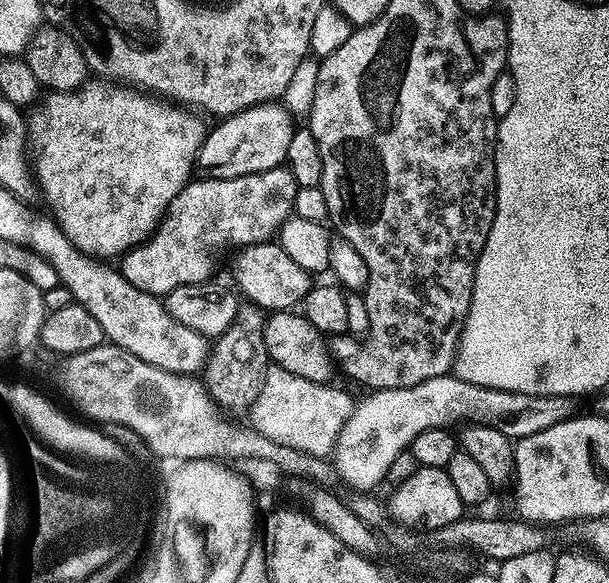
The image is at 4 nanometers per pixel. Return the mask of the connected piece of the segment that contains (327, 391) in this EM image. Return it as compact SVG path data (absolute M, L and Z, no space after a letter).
M279 366L268 370L258 390L260 390L259 395L252 403L252 410L249 413L250 427L275 442L324 458L336 450L340 433L343 432L345 424L356 407L355 399L352 399L347 392L335 389L333 385L301 379L300 376L294 376Z

